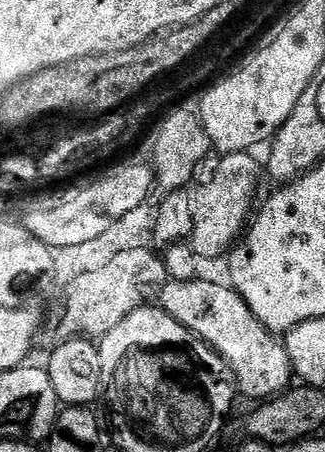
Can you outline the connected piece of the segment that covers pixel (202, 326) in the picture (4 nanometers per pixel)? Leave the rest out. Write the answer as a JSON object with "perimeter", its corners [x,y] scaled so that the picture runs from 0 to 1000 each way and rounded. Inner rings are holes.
{"perimeter":[[[603,613],[566,626],[505,626],[483,662],[486,677],[618,754],[640,759],[695,799],[745,872],[751,865],[782,887],[831,887],[871,872],[898,854],[902,819],[862,743],[791,710],[720,635],[695,624],[658,626],[625,615]]]}

